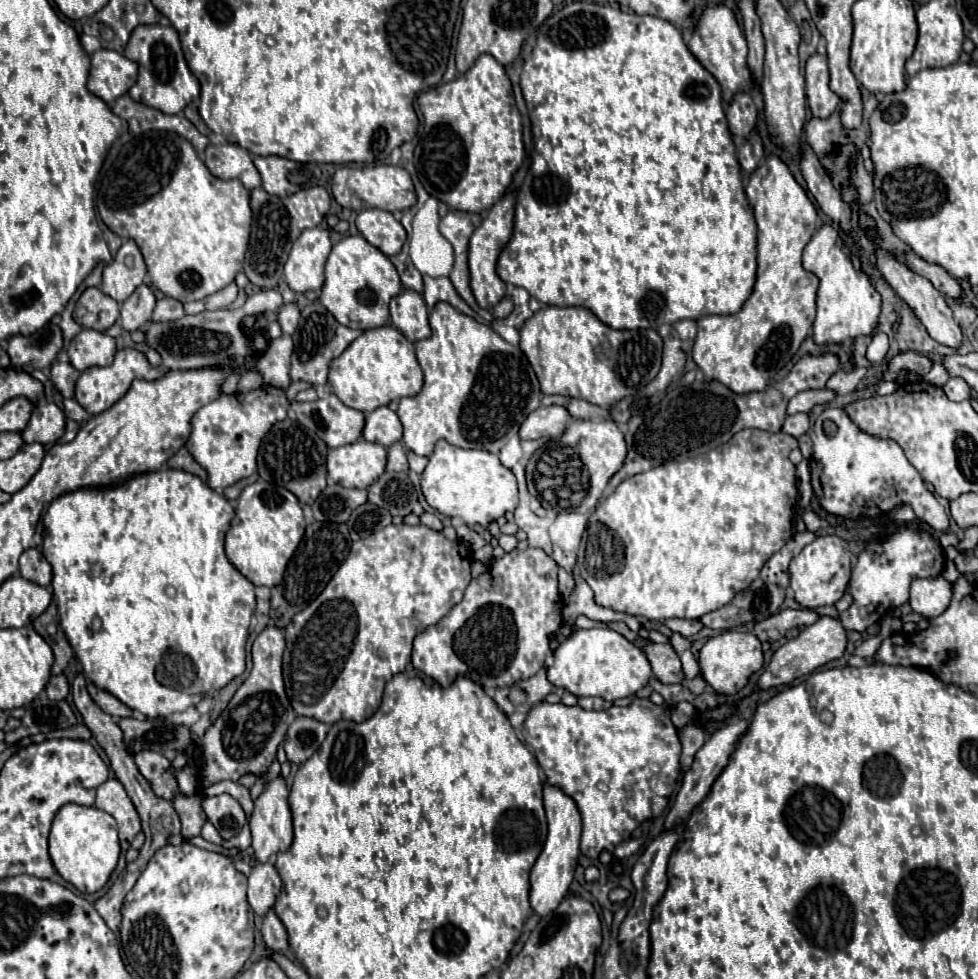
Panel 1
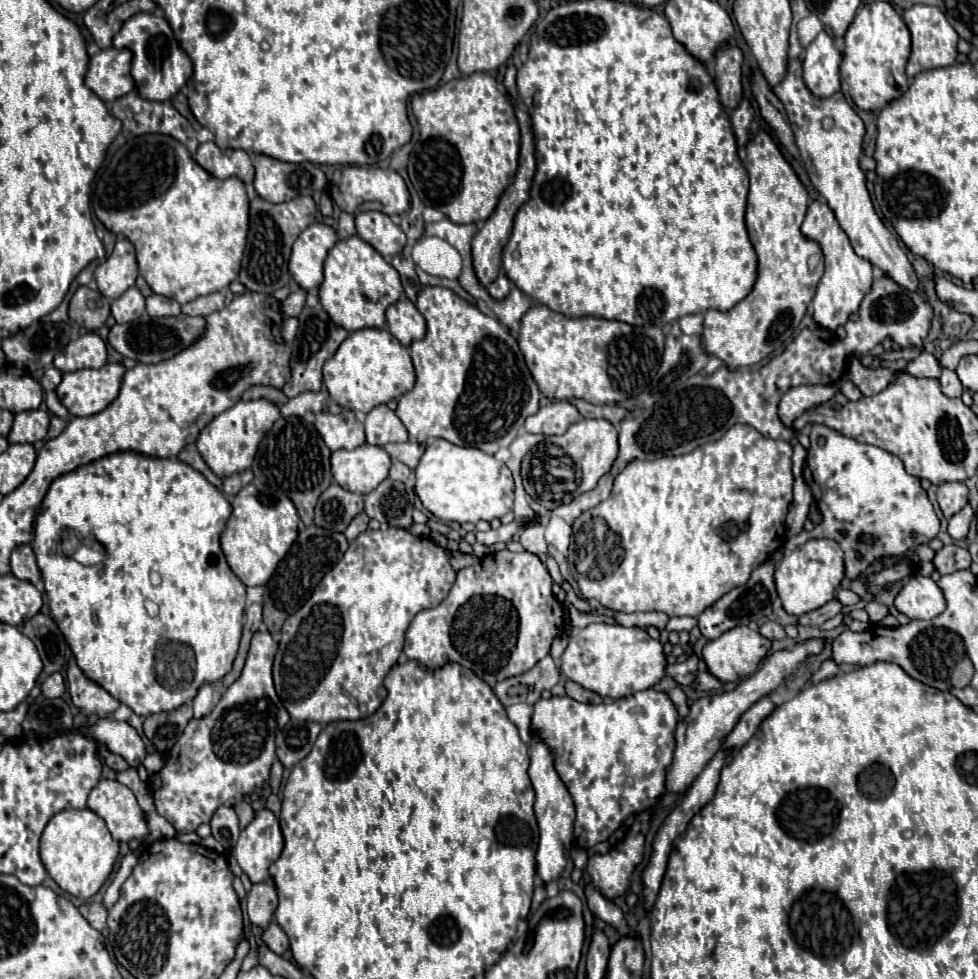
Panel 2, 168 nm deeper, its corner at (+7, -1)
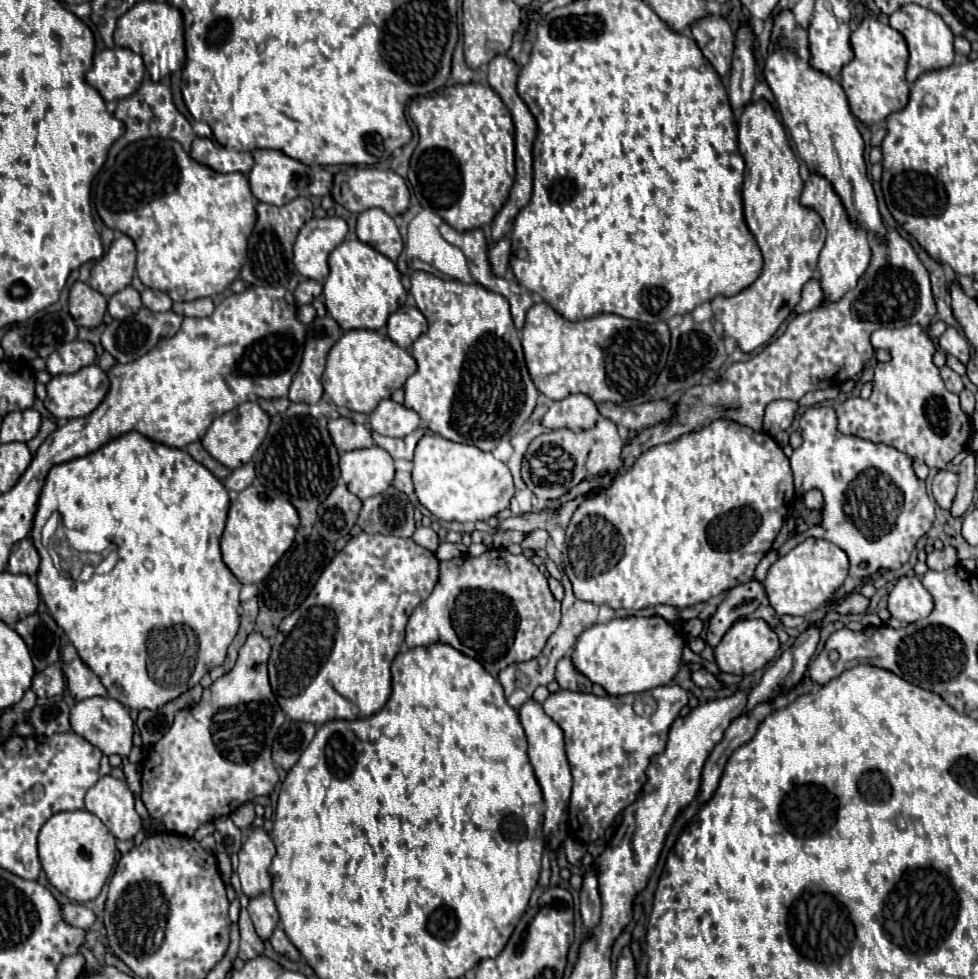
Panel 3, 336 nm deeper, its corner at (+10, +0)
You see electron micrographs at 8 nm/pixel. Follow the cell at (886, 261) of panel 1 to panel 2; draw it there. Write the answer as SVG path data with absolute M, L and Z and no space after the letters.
M789 59L787 75L777 87L773 87L773 91L785 105L789 125L795 133L795 141L801 151L803 165L809 173L813 187L823 195L827 205L833 209L855 253L867 259L871 265L879 267L897 285L909 291L919 291L919 279L913 271L913 265L909 263L905 251L899 247L895 235L883 225L883 221L873 209L869 191L865 187L865 175L859 169L865 125L859 119L859 115L853 111L853 107L845 101L843 93L839 91L829 99L815 99L803 83L801 61L795 59Z

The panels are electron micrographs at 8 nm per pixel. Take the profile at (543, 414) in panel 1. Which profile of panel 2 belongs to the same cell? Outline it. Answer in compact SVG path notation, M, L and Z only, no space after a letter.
M557 401L541 407L535 415L527 417L525 431L543 435L563 435L571 423L577 423L581 413L567 401Z

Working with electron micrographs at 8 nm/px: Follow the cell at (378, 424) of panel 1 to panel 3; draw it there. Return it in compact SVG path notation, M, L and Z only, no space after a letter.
M390 398L382 400L378 408L370 414L372 430L380 432L382 436L398 436L398 438L406 436L414 432L418 424L420 424L420 416L416 416L416 412Z

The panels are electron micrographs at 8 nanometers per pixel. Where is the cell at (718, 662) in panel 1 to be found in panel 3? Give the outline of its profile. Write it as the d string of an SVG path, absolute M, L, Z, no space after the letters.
M744 618L744 620L738 620L736 624L732 624L732 628L724 634L722 642L714 650L714 656L716 656L716 662L722 672L752 674L752 672L764 668L776 656L778 648L780 648L780 640L778 640L776 632L768 626L768 622L764 622L760 618L756 618L756 620Z

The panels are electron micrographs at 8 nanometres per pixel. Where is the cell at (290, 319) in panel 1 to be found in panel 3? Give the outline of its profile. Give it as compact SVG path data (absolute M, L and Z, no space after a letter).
M302 280L294 292L298 306L302 304L310 304L314 298L318 298L322 294L322 284L318 280Z

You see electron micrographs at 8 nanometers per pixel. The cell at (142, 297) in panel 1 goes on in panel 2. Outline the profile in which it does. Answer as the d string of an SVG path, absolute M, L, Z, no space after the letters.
M129 287L119 299L111 303L111 315L117 323L129 323L145 313L145 297L137 287Z

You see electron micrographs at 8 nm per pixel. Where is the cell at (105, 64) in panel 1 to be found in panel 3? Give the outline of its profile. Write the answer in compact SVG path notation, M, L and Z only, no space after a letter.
M106 48L96 54L94 66L86 74L88 84L94 86L106 102L128 98L138 90L142 78L142 58L128 48Z

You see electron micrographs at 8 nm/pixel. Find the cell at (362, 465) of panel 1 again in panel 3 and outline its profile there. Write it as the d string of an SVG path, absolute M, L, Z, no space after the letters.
M380 446L342 454L340 470L348 490L360 500L384 492L394 480L394 460Z

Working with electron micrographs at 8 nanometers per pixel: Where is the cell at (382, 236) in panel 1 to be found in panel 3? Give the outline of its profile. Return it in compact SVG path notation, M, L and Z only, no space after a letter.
M380 208L364 210L358 216L356 234L358 234L360 242L370 244L374 250L378 250L380 254L388 256L390 260L398 260L398 256L400 256L400 252L404 248L402 236L398 232L398 226Z

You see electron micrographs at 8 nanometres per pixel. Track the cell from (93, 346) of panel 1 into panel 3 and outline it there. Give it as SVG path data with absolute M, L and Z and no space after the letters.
M74 340L74 342L64 344L52 356L48 356L46 368L48 368L48 372L52 376L56 376L56 374L72 374L72 372L78 372L84 366L94 364L94 360L96 360L94 346L90 342Z

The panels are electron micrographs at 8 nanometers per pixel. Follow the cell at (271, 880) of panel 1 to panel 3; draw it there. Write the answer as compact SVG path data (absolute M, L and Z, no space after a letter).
M266 892L258 898L252 898L250 904L248 904L248 912L250 912L250 918L254 922L254 928L256 928L256 934L262 938L262 940L268 940L274 932L274 928L278 926L278 908L272 900L272 894Z

